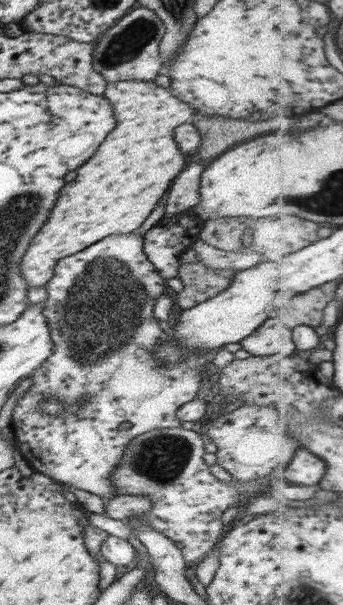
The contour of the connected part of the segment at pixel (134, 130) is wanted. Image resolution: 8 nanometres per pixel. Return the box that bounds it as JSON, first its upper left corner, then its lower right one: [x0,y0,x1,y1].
[18,79,194,288]

